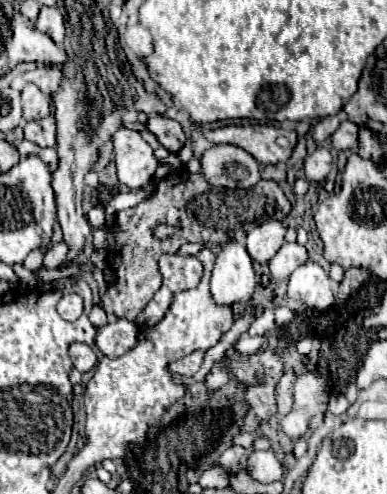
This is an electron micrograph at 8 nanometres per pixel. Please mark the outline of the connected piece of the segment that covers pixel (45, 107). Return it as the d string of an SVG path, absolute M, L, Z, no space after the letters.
M28 83L22 91L22 107L24 107L24 119L34 121L50 115L50 97L44 95L36 85Z

